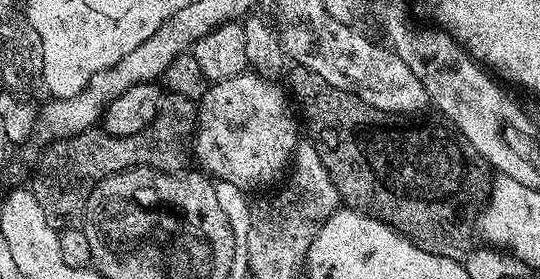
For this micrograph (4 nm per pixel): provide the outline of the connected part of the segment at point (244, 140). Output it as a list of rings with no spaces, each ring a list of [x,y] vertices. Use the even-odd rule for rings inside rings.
[[[245,73],[238,77],[218,79],[209,85],[198,101],[196,112],[194,159],[195,162],[200,162],[197,163],[199,170],[207,173],[213,180],[230,181],[230,185],[238,185],[246,193],[260,191],[263,187],[271,188],[285,178],[292,162],[292,154],[296,151],[297,143],[301,142],[302,127],[301,124],[300,127],[296,124],[296,119],[288,108],[289,96],[285,88],[280,88],[276,83],[279,82],[267,75]]]

